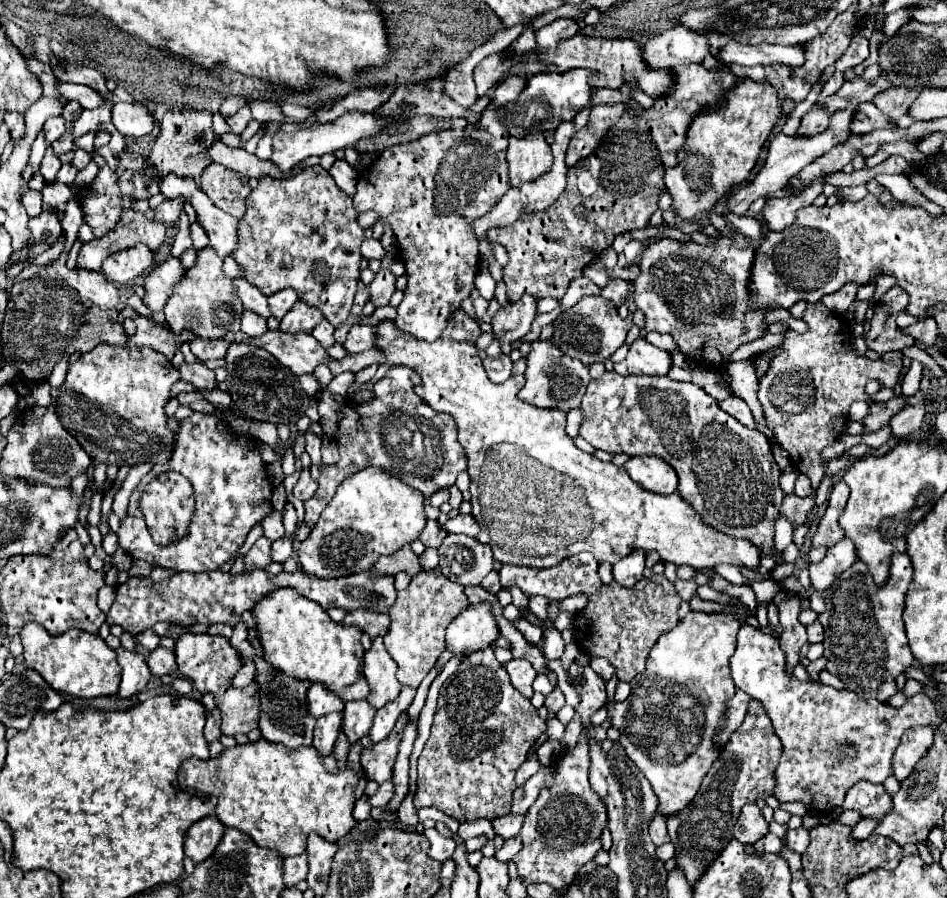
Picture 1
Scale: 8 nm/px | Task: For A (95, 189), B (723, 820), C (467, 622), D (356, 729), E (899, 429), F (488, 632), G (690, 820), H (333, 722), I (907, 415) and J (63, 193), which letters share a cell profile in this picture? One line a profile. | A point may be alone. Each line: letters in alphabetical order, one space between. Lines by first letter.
A
B G
C F
D
E I
H
J

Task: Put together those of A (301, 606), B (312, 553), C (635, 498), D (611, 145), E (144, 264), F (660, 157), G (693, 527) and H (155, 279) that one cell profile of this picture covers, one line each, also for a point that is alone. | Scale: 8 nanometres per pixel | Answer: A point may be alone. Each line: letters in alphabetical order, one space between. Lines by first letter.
A
B
C G
D F
E
H

